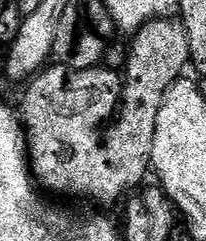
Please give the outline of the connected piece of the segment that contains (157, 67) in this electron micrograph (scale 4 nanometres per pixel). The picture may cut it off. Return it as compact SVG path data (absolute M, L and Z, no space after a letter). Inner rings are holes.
M170 18L151 20L135 32L127 51L123 76L101 66L88 70L46 66L25 85L20 119L26 137L28 163L35 181L47 193L79 196L94 204L114 204L127 195L125 192L129 188L136 187L145 178L146 171L151 171L150 155L162 99L175 81L183 77L183 71L190 64L185 29L177 21L172 21Z

